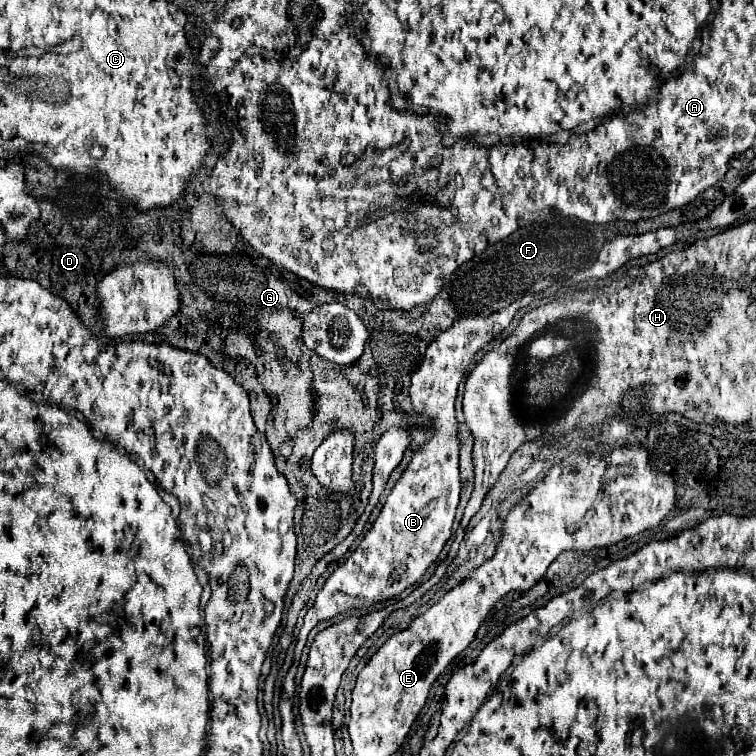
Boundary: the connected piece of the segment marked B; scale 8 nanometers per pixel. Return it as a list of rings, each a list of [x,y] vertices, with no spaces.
[[[515,303],[513,305],[513,313],[511,315],[493,315],[487,319],[469,319],[465,323],[453,323],[445,333],[441,333],[425,351],[425,357],[421,361],[421,365],[417,367],[417,371],[411,377],[411,387],[409,387],[409,397],[411,397],[411,405],[413,411],[417,411],[419,415],[427,417],[431,421],[433,427],[433,437],[429,441],[425,441],[415,453],[413,459],[409,463],[409,467],[403,471],[401,479],[395,483],[395,487],[391,489],[391,493],[387,495],[381,513],[377,515],[375,523],[371,525],[369,533],[363,537],[363,541],[357,545],[357,549],[345,559],[343,565],[339,565],[331,577],[323,583],[321,591],[317,593],[317,599],[313,603],[313,607],[307,611],[303,627],[299,631],[299,639],[295,645],[295,659],[293,663],[299,663],[299,655],[303,651],[303,645],[307,641],[309,631],[325,619],[335,617],[337,613],[345,613],[349,609],[365,609],[371,607],[379,601],[385,601],[389,597],[395,597],[399,593],[403,593],[407,587],[415,585],[427,571],[427,567],[439,557],[443,545],[447,543],[447,539],[451,537],[451,525],[453,525],[453,517],[459,505],[459,491],[461,491],[461,479],[459,479],[459,425],[455,419],[455,397],[457,397],[457,387],[465,375],[465,371],[469,369],[469,363],[473,361],[475,353],[479,349],[483,349],[487,343],[493,341],[495,335],[495,321],[497,321],[497,335],[511,323],[513,315],[525,307],[527,303]]]

